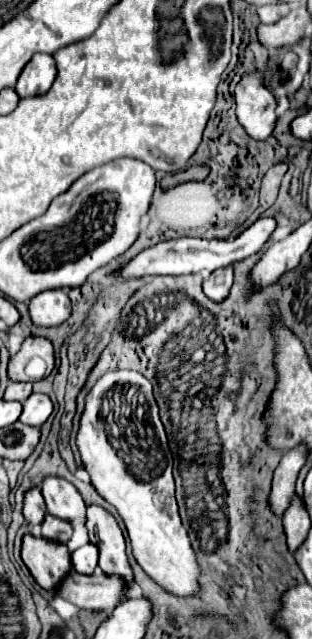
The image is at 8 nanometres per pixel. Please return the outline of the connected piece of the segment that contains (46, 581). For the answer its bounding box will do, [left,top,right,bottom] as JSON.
[21,534,71,592]

